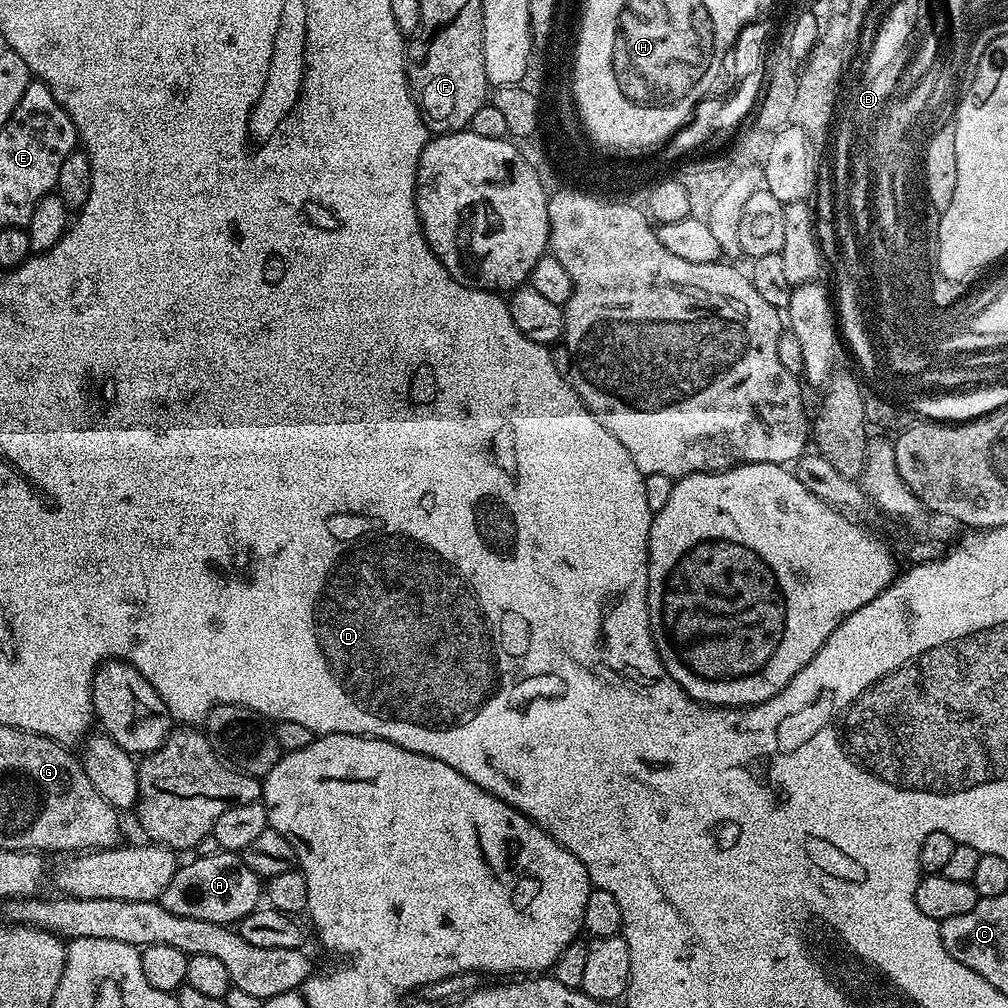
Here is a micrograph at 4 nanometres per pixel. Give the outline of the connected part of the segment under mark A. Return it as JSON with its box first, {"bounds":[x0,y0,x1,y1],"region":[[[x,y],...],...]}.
{"bounds":[158,850,262,925],"region":[[[221,850],[214,857],[192,858],[189,864],[181,863],[176,869],[174,878],[170,878],[170,886],[160,895],[158,901],[163,908],[170,910],[170,914],[178,914],[186,918],[202,918],[202,922],[235,925],[249,916],[254,909],[262,904],[262,878],[250,866],[246,866],[237,853]]]}

